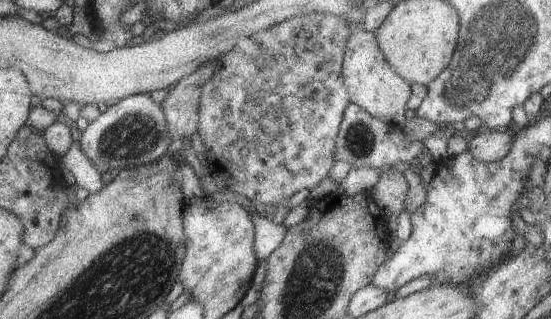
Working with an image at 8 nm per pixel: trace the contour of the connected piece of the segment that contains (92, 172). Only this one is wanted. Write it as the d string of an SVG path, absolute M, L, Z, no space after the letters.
M76 141L66 153L60 157L60 171L70 171L73 175L76 188L84 188L88 193L94 193L103 186L100 172L97 167L82 153Z

